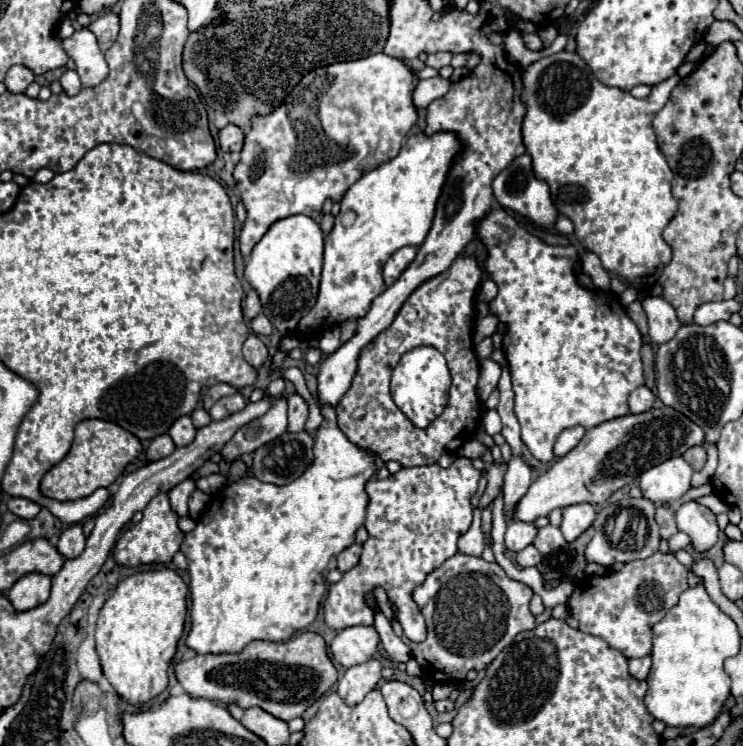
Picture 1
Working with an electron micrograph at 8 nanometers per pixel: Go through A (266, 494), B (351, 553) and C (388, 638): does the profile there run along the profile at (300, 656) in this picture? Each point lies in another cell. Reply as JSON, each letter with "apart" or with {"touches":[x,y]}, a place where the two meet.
{"A":{"touches":[250,642]},"B":"apart","C":"apart"}

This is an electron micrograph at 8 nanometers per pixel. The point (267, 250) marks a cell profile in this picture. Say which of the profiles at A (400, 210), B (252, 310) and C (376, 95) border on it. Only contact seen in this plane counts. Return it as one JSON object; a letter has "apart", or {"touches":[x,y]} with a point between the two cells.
{"A":{"touches":[318,284]},"B":{"touches":[258,297]},"C":{"touches":[274,222]}}

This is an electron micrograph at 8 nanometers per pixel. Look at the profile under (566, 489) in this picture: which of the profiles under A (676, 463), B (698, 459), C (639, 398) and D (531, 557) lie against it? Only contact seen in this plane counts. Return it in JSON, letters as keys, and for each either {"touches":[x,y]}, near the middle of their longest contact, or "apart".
{"A":{"touches":[657,464]},"B":{"touches":[691,446]},"C":{"touches":[641,412]},"D":"apart"}

